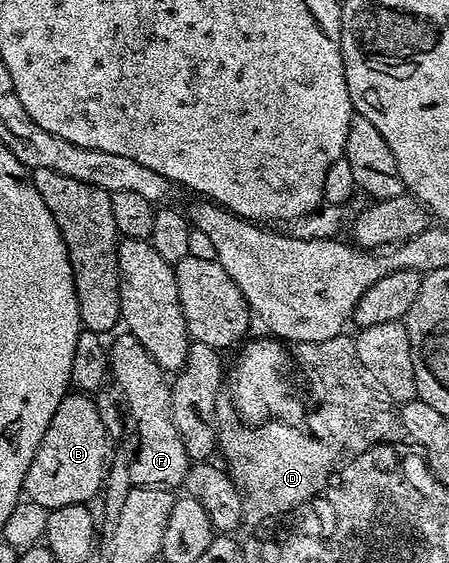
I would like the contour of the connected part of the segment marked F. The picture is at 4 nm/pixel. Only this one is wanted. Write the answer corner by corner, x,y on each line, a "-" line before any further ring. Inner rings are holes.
126,332
119,333
109,342
109,374
114,385
127,394
129,412
133,412
139,437
139,447
135,449
135,455
129,464
131,485
135,488
182,487
189,459
185,444
181,444
181,432
177,432
177,424
173,424
168,375
159,367
157,360
153,360
153,356
145,352
145,344
141,344
141,340

